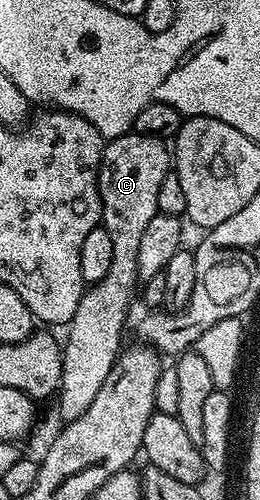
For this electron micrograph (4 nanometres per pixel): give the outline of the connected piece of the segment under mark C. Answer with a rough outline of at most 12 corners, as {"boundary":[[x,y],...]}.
{"boundary":[[158,137],[104,144],[105,279],[66,326],[60,422],[81,419],[121,352],[137,251],[173,157]]}

